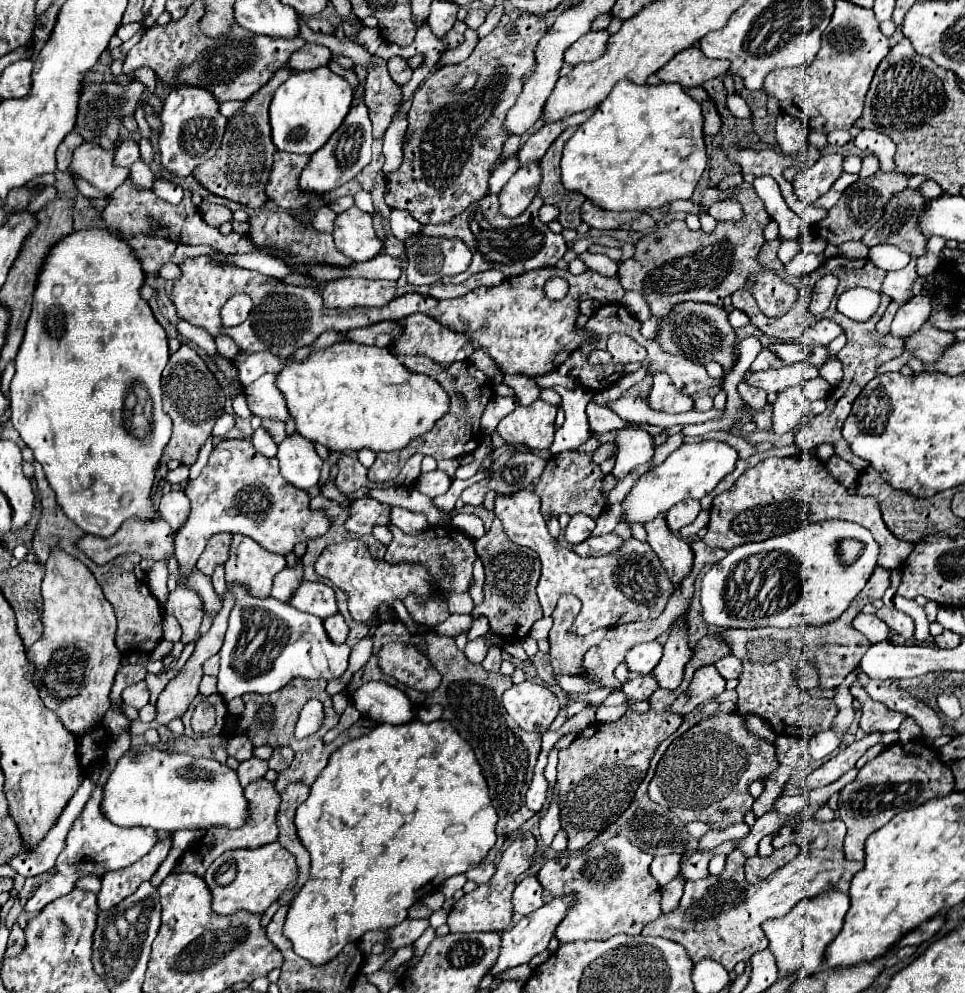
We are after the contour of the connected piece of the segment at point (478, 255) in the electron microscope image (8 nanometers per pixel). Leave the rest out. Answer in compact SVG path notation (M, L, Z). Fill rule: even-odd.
M486 195L482 201L474 201L462 215L458 215L450 225L426 225L424 237L448 237L448 239L460 239L468 245L472 251L472 263L466 269L466 273L460 273L460 283L466 281L474 273L482 273L488 269L502 271L506 277L516 277L532 269L542 267L554 267L558 259L566 253L566 243L562 235L552 233L548 225L544 225L538 219L538 209L542 207L542 199L534 197L530 207L526 209L524 217L516 217L514 221L502 217L498 209L498 195Z

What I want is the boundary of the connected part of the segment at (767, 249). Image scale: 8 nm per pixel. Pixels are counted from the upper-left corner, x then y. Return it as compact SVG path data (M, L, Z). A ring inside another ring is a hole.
M766 241L766 243L764 243L764 247L762 247L762 251L760 251L760 257L758 257L758 259L762 261L762 265L770 267L770 270L776 269L776 271L778 271L778 275L780 275L784 281L790 281L790 275L786 275L784 265L782 265L782 263L780 263L780 259L776 257L778 247L780 247L780 241Z

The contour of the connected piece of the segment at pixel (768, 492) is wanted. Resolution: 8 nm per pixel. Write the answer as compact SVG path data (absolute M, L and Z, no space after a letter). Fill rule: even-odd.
M796 453L784 459L770 457L750 467L728 491L714 497L710 523L706 527L708 533L702 537L702 541L710 547L720 547L728 551L730 547L764 541L824 519L844 519L870 529L874 539L882 545L882 557L878 565L888 571L898 569L914 549L912 543L900 541L888 531L874 497L854 495L844 489L826 471L824 463L810 453Z

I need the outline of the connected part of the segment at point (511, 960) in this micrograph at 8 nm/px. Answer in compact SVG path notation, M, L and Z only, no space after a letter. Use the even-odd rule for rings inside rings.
M558 897L558 899L550 899L544 907L536 909L534 913L526 915L518 925L514 925L510 931L502 933L502 947L500 947L500 955L494 963L494 967L490 969L492 975L500 975L502 971L528 963L534 955L542 953L548 949L550 939L554 937L554 929L558 927L558 921L562 921L562 915L566 915L566 909L570 907L570 897Z

